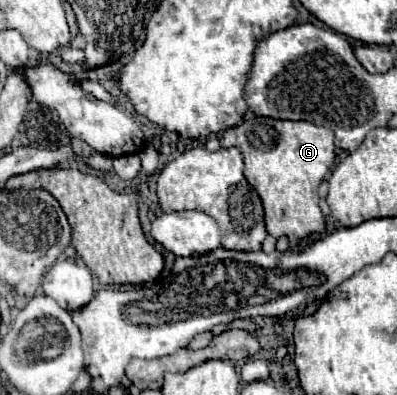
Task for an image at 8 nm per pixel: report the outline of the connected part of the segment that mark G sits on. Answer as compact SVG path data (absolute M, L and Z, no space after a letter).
M247 115L245 121L237 127L231 127L223 133L221 147L237 147L245 159L245 177L249 185L259 193L265 209L265 225L267 233L279 239L281 235L289 237L291 245L297 245L301 239L309 237L311 233L321 233L325 229L325 219L319 209L319 195L317 189L321 179L329 173L335 161L335 145L333 145L333 131L325 127L317 127L309 121L281 121L271 117L255 117Z

